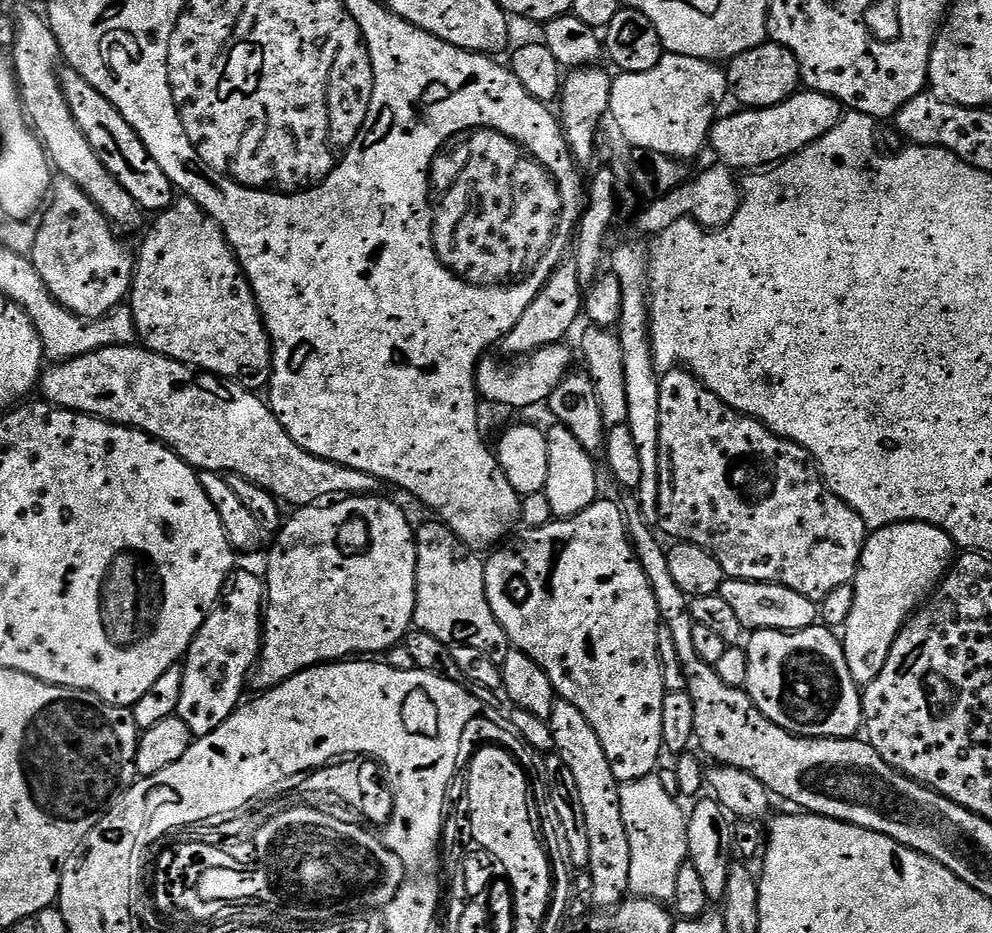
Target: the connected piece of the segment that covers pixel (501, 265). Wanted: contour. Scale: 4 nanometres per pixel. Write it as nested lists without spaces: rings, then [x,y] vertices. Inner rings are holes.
[[[473,128],[471,132],[451,141],[444,151],[436,157],[432,164],[432,175],[430,177],[430,195],[432,197],[432,237],[438,258],[458,278],[462,278],[468,284],[477,286],[503,286],[509,282],[515,282],[527,277],[540,264],[544,251],[552,244],[556,236],[556,227],[560,224],[560,215],[564,212],[564,200],[562,190],[556,184],[556,179],[536,161],[536,157],[529,156],[520,145],[515,144],[506,134],[496,132],[492,128]]]

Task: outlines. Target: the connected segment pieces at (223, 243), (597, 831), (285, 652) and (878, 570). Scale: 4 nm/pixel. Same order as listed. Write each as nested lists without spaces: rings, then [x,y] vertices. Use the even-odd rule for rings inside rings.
[[[177,198],[173,200],[172,205],[167,208],[162,213],[159,213],[155,217],[156,225],[153,226],[152,229],[148,232],[148,237],[144,240],[144,245],[141,246],[140,252],[138,248],[138,255],[134,260],[134,275],[132,277],[132,290],[130,293],[130,307],[132,310],[132,317],[136,322],[136,334],[139,340],[139,343],[143,345],[143,347],[147,348],[149,352],[157,352],[158,354],[162,354],[166,358],[170,358],[171,360],[177,360],[178,362],[182,362],[183,364],[191,364],[192,367],[200,369],[202,372],[213,372],[215,376],[222,376],[225,378],[235,378],[240,382],[248,382],[248,379],[252,376],[252,381],[250,381],[251,387],[256,390],[264,390],[271,385],[272,382],[272,339],[268,336],[268,331],[266,330],[266,326],[264,325],[264,319],[262,318],[262,314],[260,313],[260,307],[256,304],[256,299],[254,298],[254,294],[252,293],[252,287],[250,286],[250,282],[248,281],[248,276],[242,270],[242,266],[238,262],[238,258],[234,254],[234,250],[228,244],[227,238],[224,236],[224,231],[218,226],[218,222],[214,222],[214,218],[210,218],[207,214],[204,213],[203,208],[199,208],[193,200],[189,200],[187,198]]]
[[[557,699],[550,723],[556,743],[555,755],[563,762],[565,768],[570,770],[570,774],[574,774],[574,786],[578,786],[578,798],[582,802],[582,818],[586,818],[586,838],[590,838],[590,862],[586,872],[587,875],[592,875],[590,900],[593,905],[597,904],[597,909],[611,910],[617,904],[624,903],[629,895],[630,886],[630,838],[626,838],[626,822],[622,822],[621,784],[614,778],[614,770],[610,770],[606,750],[602,750],[602,742],[598,742],[598,734],[594,734],[594,726],[586,722],[586,714],[582,714],[578,706]]]
[[[369,494],[369,495],[367,495],[367,496],[345,496],[345,497],[343,497],[343,498],[336,498],[336,499],[333,499],[333,500],[332,500],[332,501],[331,501],[331,502],[321,502],[321,503],[319,503],[319,504],[314,504],[314,505],[311,505],[311,506],[300,506],[300,507],[297,507],[297,508],[296,508],[296,509],[295,509],[295,511],[293,511],[293,512],[296,512],[296,513],[294,513],[294,514],[293,514],[293,516],[291,516],[291,515],[289,515],[289,516],[288,516],[288,517],[287,517],[287,519],[285,519],[285,522],[284,522],[284,527],[283,527],[283,528],[281,528],[281,529],[280,529],[280,531],[279,531],[279,532],[277,532],[277,533],[275,533],[275,536],[274,536],[274,539],[273,539],[273,540],[276,540],[276,541],[274,541],[274,542],[273,542],[273,544],[272,544],[272,553],[270,553],[270,554],[269,554],[269,556],[268,556],[268,576],[267,576],[267,575],[266,575],[266,607],[265,607],[265,608],[264,608],[264,609],[263,609],[263,612],[262,612],[262,619],[263,619],[263,621],[264,621],[264,634],[263,634],[263,637],[262,637],[262,639],[261,639],[261,642],[260,642],[260,659],[259,659],[259,661],[258,661],[258,663],[257,663],[257,665],[256,665],[256,667],[255,667],[255,669],[254,669],[254,671],[253,671],[253,673],[252,673],[252,675],[251,675],[251,677],[250,677],[250,684],[251,684],[251,687],[253,687],[253,686],[254,686],[254,687],[256,687],[256,690],[267,690],[267,689],[269,689],[269,688],[277,688],[277,686],[278,686],[278,685],[280,685],[280,684],[281,684],[281,683],[282,683],[282,682],[286,682],[286,681],[287,681],[287,680],[288,680],[288,679],[289,679],[289,678],[290,678],[290,677],[292,677],[292,676],[297,676],[297,674],[299,674],[299,672],[304,672],[304,671],[306,671],[306,670],[307,670],[307,669],[308,669],[308,668],[315,668],[315,667],[316,667],[316,665],[318,665],[318,664],[331,664],[331,663],[333,663],[333,662],[343,662],[343,661],[345,661],[345,660],[347,660],[347,659],[349,659],[349,658],[364,658],[364,657],[367,657],[367,656],[368,656],[368,655],[369,655],[369,654],[376,654],[376,653],[372,653],[372,652],[380,652],[380,654],[384,654],[384,653],[387,653],[387,651],[388,651],[388,649],[390,649],[390,648],[395,648],[395,647],[397,647],[397,645],[399,645],[399,644],[400,644],[400,643],[401,643],[401,641],[403,641],[403,640],[404,640],[404,639],[405,639],[405,637],[407,637],[407,635],[408,635],[408,633],[409,633],[409,631],[410,631],[410,629],[411,629],[411,628],[412,628],[412,627],[413,627],[413,624],[414,624],[414,610],[415,610],[415,609],[416,609],[416,533],[415,533],[415,531],[414,531],[414,524],[411,524],[411,522],[410,522],[410,521],[408,521],[408,516],[407,516],[407,514],[406,514],[406,513],[404,513],[404,512],[403,512],[403,510],[402,510],[402,509],[400,509],[400,508],[399,508],[399,506],[398,506],[398,505],[396,505],[396,504],[395,504],[395,502],[394,502],[394,501],[392,501],[392,500],[387,500],[387,498],[386,498],[386,497],[384,497],[384,494]]]
[[[909,520],[906,524],[891,524],[885,528],[877,528],[869,535],[862,550],[860,569],[856,571],[854,606],[850,610],[850,618],[842,629],[846,666],[850,666],[850,674],[854,674],[856,684],[866,686],[870,682],[874,682],[874,678],[878,678],[878,674],[882,674],[882,666],[886,666],[886,658],[890,658],[890,650],[894,646],[898,634],[907,624],[908,617],[936,591],[953,560],[952,538],[944,533],[943,528],[933,524],[922,524],[919,520]]]

